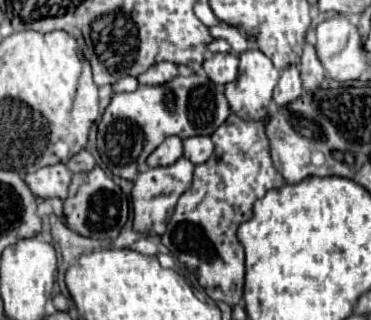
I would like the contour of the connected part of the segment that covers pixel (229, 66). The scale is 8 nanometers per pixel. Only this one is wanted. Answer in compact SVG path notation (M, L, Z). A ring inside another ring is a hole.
M215 53L209 59L205 59L203 69L211 77L211 81L227 85L237 77L239 57L235 53Z

